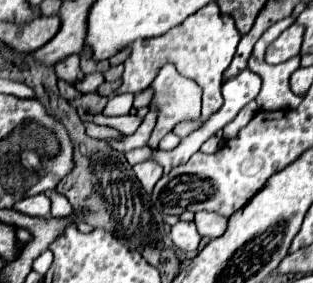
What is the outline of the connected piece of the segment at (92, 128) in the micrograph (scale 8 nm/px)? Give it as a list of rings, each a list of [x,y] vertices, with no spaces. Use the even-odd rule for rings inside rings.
[[[88,122],[86,124],[86,133],[88,136],[97,139],[109,138],[109,139],[121,140],[125,138],[125,136],[122,133],[120,133],[118,130],[116,130],[113,127],[97,125],[92,122]]]

